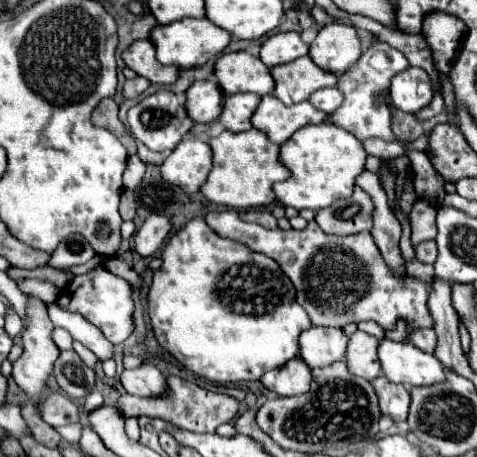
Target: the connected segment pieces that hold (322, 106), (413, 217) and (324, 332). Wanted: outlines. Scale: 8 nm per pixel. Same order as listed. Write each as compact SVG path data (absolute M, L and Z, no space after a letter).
M322 88L322 90L316 90L310 96L308 102L314 104L314 108L330 114L330 112L334 112L342 104L342 94L336 88Z
M418 198L414 202L412 214L410 214L410 224L412 224L412 244L418 246L426 240L434 240L438 234L436 226L436 206L430 200Z
M312 326L300 334L300 358L310 368L328 366L336 360L344 360L348 336L340 328Z

